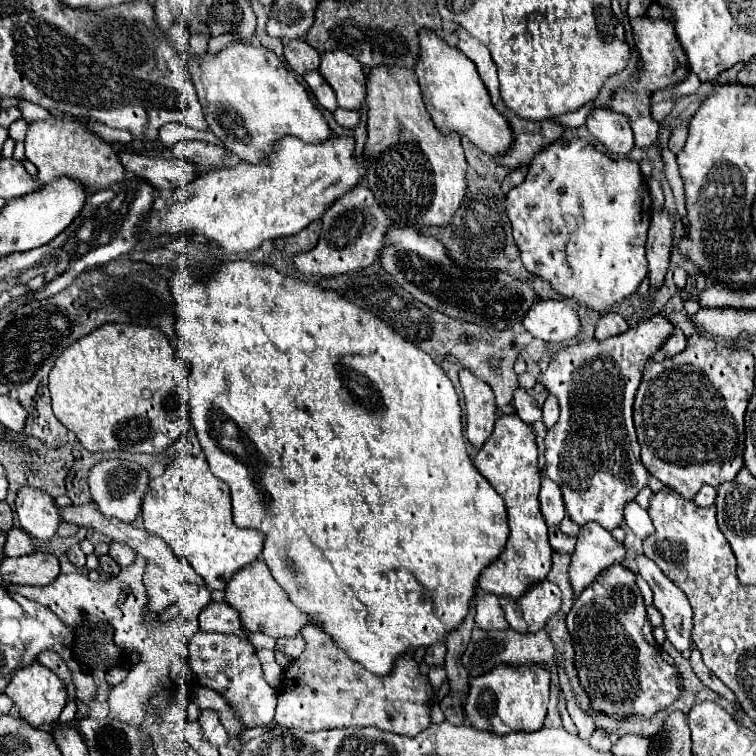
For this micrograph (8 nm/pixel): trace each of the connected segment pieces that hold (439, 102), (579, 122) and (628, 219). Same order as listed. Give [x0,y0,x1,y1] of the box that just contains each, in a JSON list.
[[415,32,515,156],[557,102,593,128],[507,138,651,312]]

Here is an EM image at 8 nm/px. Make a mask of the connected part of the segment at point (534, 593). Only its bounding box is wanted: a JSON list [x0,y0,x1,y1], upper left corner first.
[521,580,561,632]

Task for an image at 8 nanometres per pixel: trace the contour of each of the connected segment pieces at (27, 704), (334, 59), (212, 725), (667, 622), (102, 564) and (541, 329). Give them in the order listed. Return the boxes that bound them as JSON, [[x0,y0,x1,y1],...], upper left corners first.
[[5,662,67,728],[321,52,367,110],[197,712,229,748],[635,554,691,650],[99,554,121,576],[523,300,579,342]]

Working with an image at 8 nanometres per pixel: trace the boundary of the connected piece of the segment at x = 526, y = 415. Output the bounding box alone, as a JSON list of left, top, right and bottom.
[513,388,541,424]

